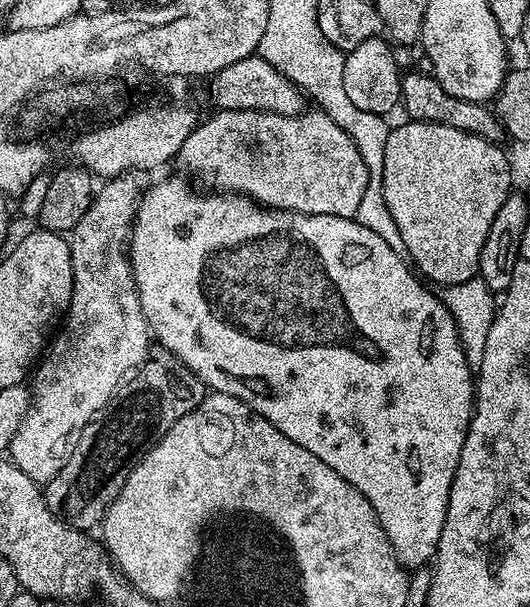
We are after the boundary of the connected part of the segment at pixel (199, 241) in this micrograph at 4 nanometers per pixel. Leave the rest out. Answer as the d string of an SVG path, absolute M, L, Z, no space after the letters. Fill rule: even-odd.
M164 180L143 193L136 221L132 223L132 239L126 248L151 335L155 339L157 336L159 347L174 353L181 364L185 364L204 383L205 389L230 394L234 399L246 402L259 416L286 434L290 442L298 442L298 446L322 458L330 470L346 478L346 482L350 482L350 486L354 486L367 498L370 506L374 506L374 514L405 569L420 568L427 560L429 563L436 555L436 544L446 522L454 474L458 470L458 460L474 411L474 369L466 362L454 318L439 297L431 292L433 289L418 279L405 257L393 245L382 242L374 230L366 230L366 226L356 219L282 212L265 208L243 194L195 192L187 184L189 181L184 180ZM424 332L428 332L428 348L424 348Z

